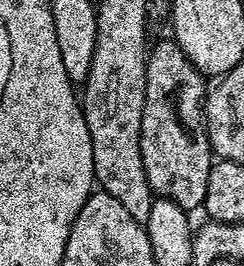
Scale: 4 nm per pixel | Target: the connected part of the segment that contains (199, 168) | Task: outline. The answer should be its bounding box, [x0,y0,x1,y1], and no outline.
[141,40,213,211]

